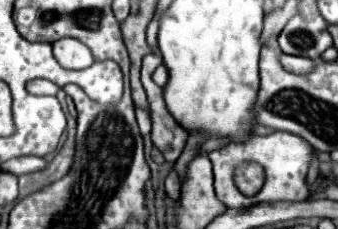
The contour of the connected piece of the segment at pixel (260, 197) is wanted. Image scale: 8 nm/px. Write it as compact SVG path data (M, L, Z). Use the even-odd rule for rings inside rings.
M273 132L267 136L249 136L241 142L229 142L225 148L219 148L215 152L209 152L209 160L213 162L213 172L215 172L215 192L217 198L227 206L227 208L247 208L259 202L299 202L309 198L309 188L305 184L307 170L315 158L317 150L307 144L303 138L291 134L291 132ZM245 160L257 160L265 168L265 184L259 194L253 198L243 196L237 188L233 188L233 170L237 168L237 162Z

